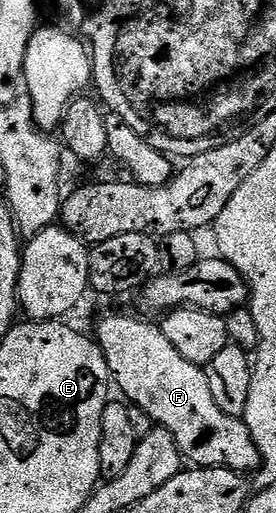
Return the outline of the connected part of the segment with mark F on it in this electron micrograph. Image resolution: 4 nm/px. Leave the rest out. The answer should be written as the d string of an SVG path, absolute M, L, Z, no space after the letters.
M112 313L109 317L101 319L96 333L95 336L98 338L98 344L104 353L115 388L117 385L125 393L123 396L131 404L142 407L142 411L146 411L146 415L150 415L150 419L159 428L171 431L181 454L187 460L189 457L192 460L189 462L193 466L206 469L226 467L235 473L245 475L259 470L260 452L243 420L239 417L226 415L222 411L222 407L218 407L218 403L214 403L214 395L210 395L207 372L201 366L182 359L182 355L178 355L178 351L174 351L174 343L170 343L170 339L166 339L163 328L159 324L151 325L148 321L127 317L124 313Z

